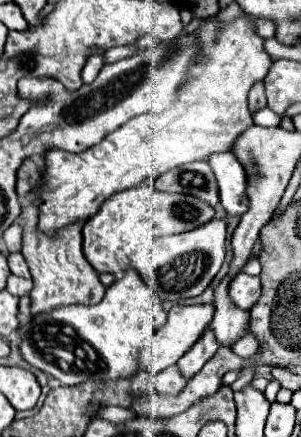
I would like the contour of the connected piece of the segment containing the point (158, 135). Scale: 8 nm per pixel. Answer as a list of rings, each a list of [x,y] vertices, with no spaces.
[[[242,17],[232,23],[222,23],[218,19],[206,21],[198,29],[198,37],[202,39],[202,63],[192,69],[190,79],[186,81],[186,87],[182,91],[180,101],[168,111],[162,113],[148,113],[148,115],[136,115],[130,121],[126,121],[122,127],[108,133],[100,143],[92,145],[90,149],[84,149],[80,153],[50,149],[46,153],[46,161],[50,167],[46,167],[44,187],[40,193],[40,229],[46,233],[54,233],[56,229],[92,217],[100,203],[108,199],[110,195],[136,187],[146,179],[154,179],[162,175],[168,169],[180,167],[182,163],[190,161],[204,161],[212,153],[218,151],[230,151],[234,139],[252,123],[250,109],[248,109],[248,91],[256,81],[262,81],[266,77],[266,71],[270,69],[272,59],[266,55],[262,47],[262,37],[254,35],[254,29],[250,27],[250,19]]]

